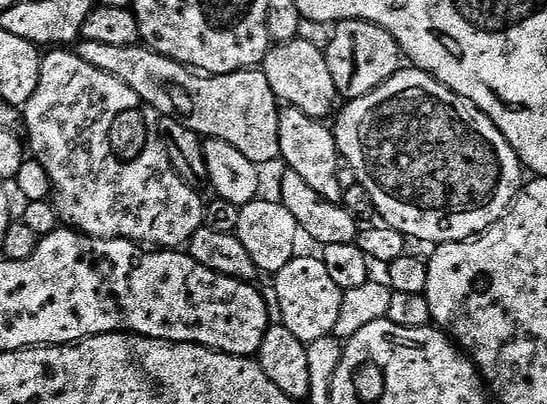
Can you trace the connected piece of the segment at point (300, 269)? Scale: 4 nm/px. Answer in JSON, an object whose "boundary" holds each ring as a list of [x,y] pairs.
{"boundary":[[[311,255],[295,257],[282,271],[275,274],[274,281],[282,313],[281,324],[292,334],[307,345],[325,340],[333,334],[342,315],[345,290],[330,276],[323,258]]]}

